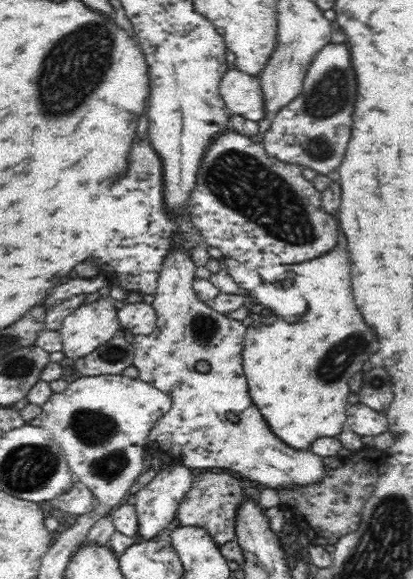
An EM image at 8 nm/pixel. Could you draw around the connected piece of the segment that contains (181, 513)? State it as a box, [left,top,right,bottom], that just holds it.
[175,472,247,548]

